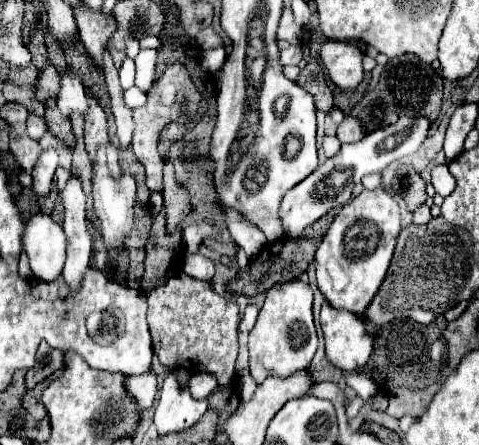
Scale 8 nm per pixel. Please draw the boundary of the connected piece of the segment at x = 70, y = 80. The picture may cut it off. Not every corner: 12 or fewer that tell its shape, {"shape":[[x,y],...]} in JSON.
{"shape":[[71,70],[61,74],[57,108],[65,118],[87,116],[85,86]]}

